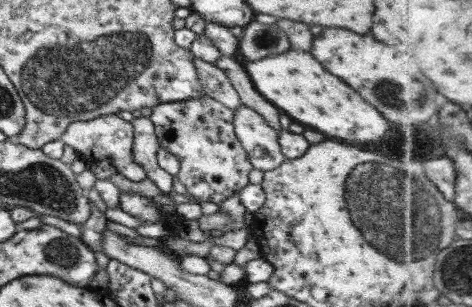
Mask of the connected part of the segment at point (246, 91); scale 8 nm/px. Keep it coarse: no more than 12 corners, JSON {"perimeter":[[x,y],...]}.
{"perimeter":[[221,55],[224,72],[240,103],[279,133],[276,108],[256,92],[243,63]]}

